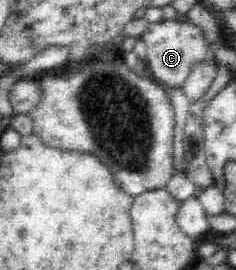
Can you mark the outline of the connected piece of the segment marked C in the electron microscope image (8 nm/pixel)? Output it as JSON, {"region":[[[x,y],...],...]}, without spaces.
{"region":[[[162,19],[160,22],[148,22],[142,36],[147,48],[148,74],[156,83],[166,88],[183,88],[192,68],[202,64],[211,55],[203,30],[188,19]]]}

